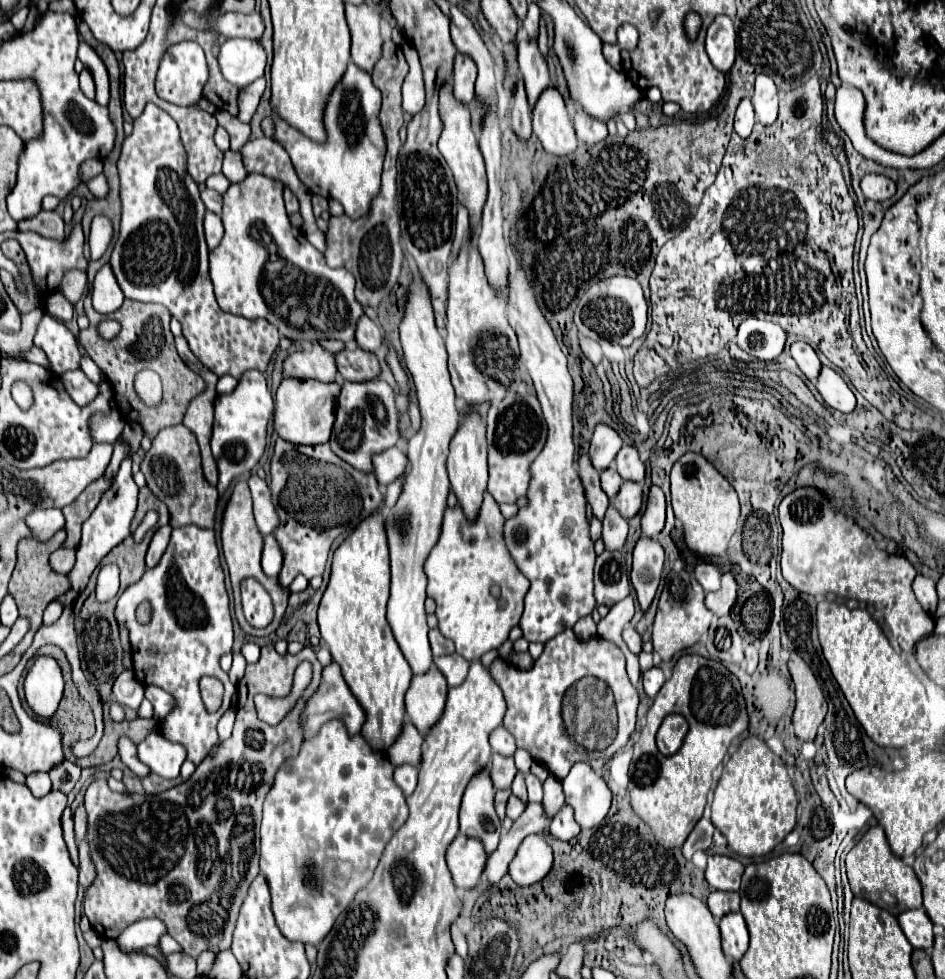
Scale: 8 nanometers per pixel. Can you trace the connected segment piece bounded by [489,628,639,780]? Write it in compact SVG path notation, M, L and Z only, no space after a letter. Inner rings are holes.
M567 628L565 632L561 632L561 636L553 636L553 640L545 642L543 654L527 672L521 672L509 662L497 658L489 666L489 674L493 674L493 680L503 690L503 696L507 702L507 712L503 718L505 730L513 734L513 738L517 740L517 748L527 750L533 760L545 764L547 770L559 780L563 780L569 774L569 768L577 762L587 762L595 772L599 772L603 764L627 744L631 732L635 730L635 714L637 714L639 696L637 696L635 686L627 678L625 656L615 644L609 644L609 640L601 640L601 636L593 636L591 640L577 640L573 630ZM587 674L597 676L607 682L607 686L615 694L617 712L619 712L619 734L615 742L603 752L597 752L597 756L593 752L587 752L583 746L579 746L567 734L565 724L561 720L561 700L567 688Z

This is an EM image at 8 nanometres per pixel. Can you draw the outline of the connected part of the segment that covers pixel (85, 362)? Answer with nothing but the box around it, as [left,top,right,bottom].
[81,356,103,384]

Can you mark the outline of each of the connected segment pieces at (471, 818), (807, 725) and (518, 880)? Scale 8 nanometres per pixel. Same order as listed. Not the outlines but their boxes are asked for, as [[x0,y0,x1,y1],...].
[[459,770,501,854],[789,652,827,742],[509,834,553,886]]

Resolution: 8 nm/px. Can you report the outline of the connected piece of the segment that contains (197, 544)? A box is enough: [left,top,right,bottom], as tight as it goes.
[115,526,237,766]

